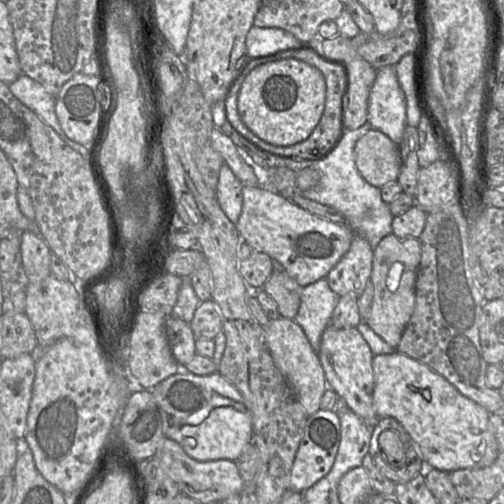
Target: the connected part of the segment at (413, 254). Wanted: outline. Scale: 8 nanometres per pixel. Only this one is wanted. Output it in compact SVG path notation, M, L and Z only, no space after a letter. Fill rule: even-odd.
M393 233L382 238L373 251L370 282L374 294L370 314L363 321L394 349L414 311L415 283L420 260L421 247L418 238L398 238Z

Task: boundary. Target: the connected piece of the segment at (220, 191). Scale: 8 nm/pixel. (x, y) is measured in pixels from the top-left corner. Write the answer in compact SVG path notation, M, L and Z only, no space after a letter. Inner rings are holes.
M224 163L220 168L216 198L222 211L234 224L237 223L243 207L242 188L243 184Z

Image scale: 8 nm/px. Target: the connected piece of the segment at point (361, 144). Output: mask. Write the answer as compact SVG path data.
M370 129L355 144L355 164L369 184L382 188L397 181L400 172L399 148L387 135Z

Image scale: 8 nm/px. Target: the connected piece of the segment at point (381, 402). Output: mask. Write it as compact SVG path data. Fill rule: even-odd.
M396 350L391 354L374 355L372 369L373 404L376 415L378 418L396 419L416 443L422 459L433 468L450 473L463 468L484 468L494 463L498 456L498 444L488 421L490 413L484 407L462 395L429 366Z

